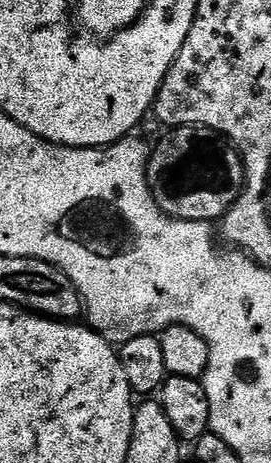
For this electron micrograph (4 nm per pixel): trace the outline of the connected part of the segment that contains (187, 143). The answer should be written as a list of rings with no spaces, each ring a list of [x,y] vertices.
[[[178,128],[147,157],[149,188],[163,214],[176,220],[220,221],[241,196],[245,168],[236,148],[209,128]]]

